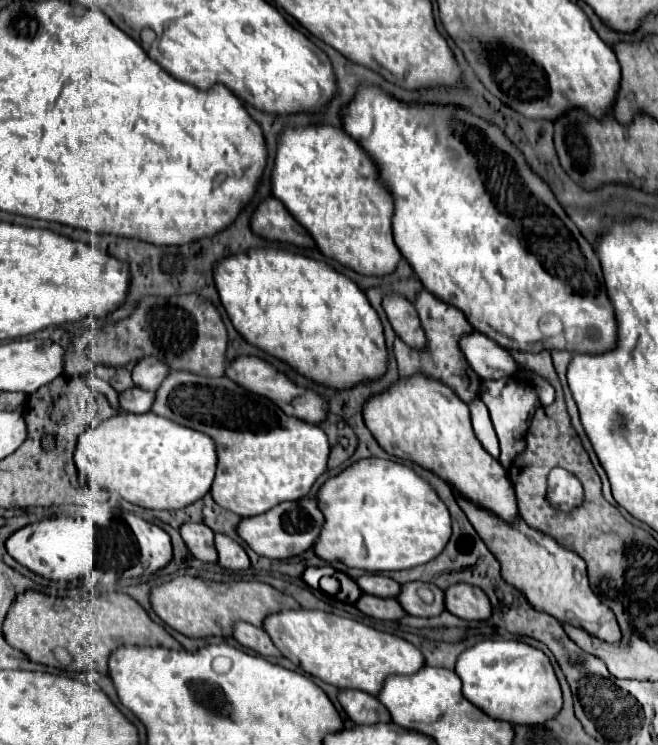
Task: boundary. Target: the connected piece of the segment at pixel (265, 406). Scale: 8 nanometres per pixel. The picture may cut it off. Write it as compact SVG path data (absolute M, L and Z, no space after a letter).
M169 372L165 382L157 388L155 394L157 398L153 402L151 410L153 414L189 426L213 438L217 446L217 474L211 486L211 496L221 508L233 514L241 514L241 518L263 514L285 500L303 498L311 490L313 482L327 468L329 442L325 432L317 424L287 416L273 402L269 402L263 396L247 392L239 384L231 382L227 376L203 378L191 372Z

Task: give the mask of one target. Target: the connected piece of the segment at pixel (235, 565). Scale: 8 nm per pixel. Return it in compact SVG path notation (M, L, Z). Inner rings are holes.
M215 534L215 546L219 552L219 566L227 568L227 570L245 570L249 568L249 556L245 554L245 550L241 548L239 542L223 536L223 534Z

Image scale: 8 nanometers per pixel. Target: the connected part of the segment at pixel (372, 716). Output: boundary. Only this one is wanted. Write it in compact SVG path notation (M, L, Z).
M341 690L339 702L345 708L347 716L355 724L373 724L373 722L391 722L385 706L371 694L361 690Z

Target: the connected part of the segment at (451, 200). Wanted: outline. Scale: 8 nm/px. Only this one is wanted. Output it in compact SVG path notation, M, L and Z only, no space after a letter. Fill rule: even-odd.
M359 88L355 100L345 108L343 112L343 126L345 132L359 142L369 156L381 166L381 178L385 178L385 184L389 184L389 190L395 196L395 216L393 216L393 236L395 244L399 246L403 258L413 266L415 274L423 282L425 290L431 294L437 294L443 302L451 302L453 296L453 306L457 306L469 324L493 338L499 346L507 350L519 350L519 352L537 352L535 346L539 344L539 350L567 350L571 354L605 354L615 350L617 346L617 320L613 314L613 304L609 302L603 272L599 258L591 244L585 240L585 236L577 230L577 226L569 220L561 204L555 200L553 192L545 182L531 172L531 168L525 164L523 154L505 138L505 134L489 124L483 118L477 118L465 110L459 108L439 108L439 106L407 106L401 104L387 94L383 94L379 88ZM573 330L571 344L565 342L565 332Z

